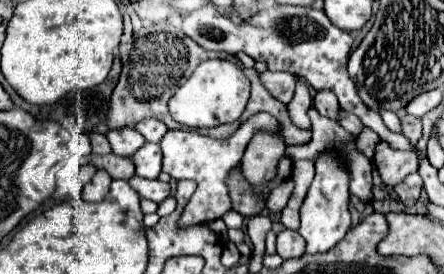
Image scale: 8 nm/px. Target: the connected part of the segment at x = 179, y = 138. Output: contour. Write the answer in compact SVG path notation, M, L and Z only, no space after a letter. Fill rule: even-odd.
M261 112L261 114L255 114L249 120L245 120L229 138L223 138L223 140L215 140L215 138L201 136L197 132L181 130L181 128L179 130L169 130L163 136L163 140L161 140L163 172L167 172L175 180L193 180L193 182L197 182L197 190L195 190L195 194L191 196L191 200L187 202L187 206L185 206L185 210L181 214L181 220L179 220L181 228L213 222L213 220L221 218L223 214L227 214L231 210L227 178L229 178L231 170L241 164L247 142L251 140L251 136L257 130L278 128L279 122L273 116Z

